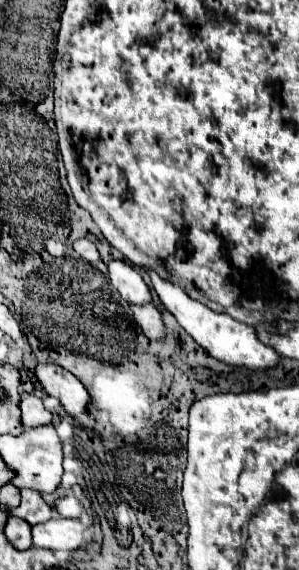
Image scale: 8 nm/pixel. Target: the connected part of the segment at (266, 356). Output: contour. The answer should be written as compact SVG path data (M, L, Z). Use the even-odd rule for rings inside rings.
M147 270L149 278L151 278L151 284L153 284L153 290L157 292L161 304L177 318L179 326L199 344L203 346L213 358L225 362L225 364L233 364L233 366L243 366L243 368L271 368L273 364L277 364L277 360L281 358L279 354L275 354L269 346L261 344L255 336L255 328L253 326L247 326L247 324L241 324L237 320L233 320L231 316L227 314L217 314L213 312L211 308L207 308L205 304L189 298L179 286L163 280L157 272L153 270Z

